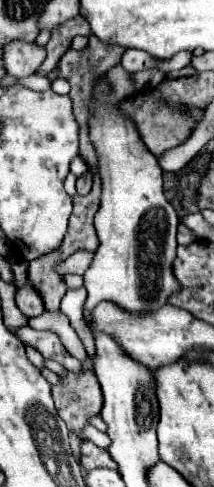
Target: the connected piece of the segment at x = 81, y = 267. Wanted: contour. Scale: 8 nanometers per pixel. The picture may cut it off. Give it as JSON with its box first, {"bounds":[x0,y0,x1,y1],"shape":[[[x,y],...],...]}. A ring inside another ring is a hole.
{"bounds":[58,250,94,274],"shape":[[[82,250],[82,252],[76,252],[76,254],[72,254],[68,260],[64,260],[64,262],[58,266],[58,270],[60,270],[62,274],[68,274],[68,272],[84,274],[86,268],[90,266],[92,258],[94,258],[92,252],[84,252],[84,250]]]}

